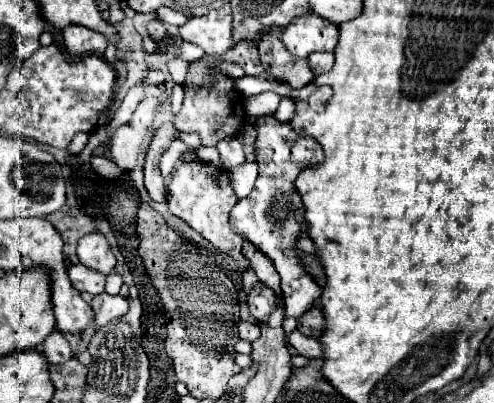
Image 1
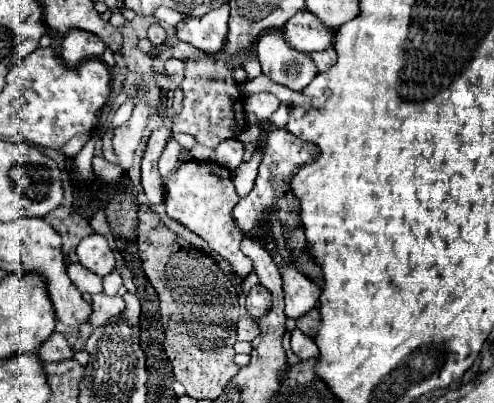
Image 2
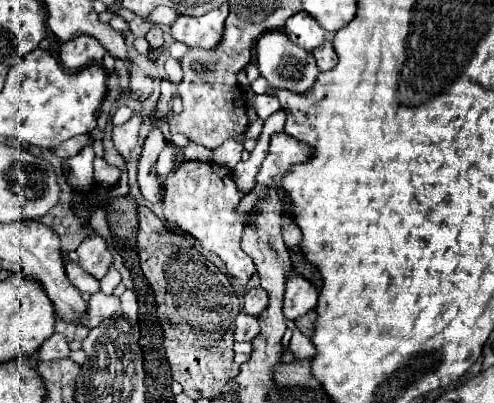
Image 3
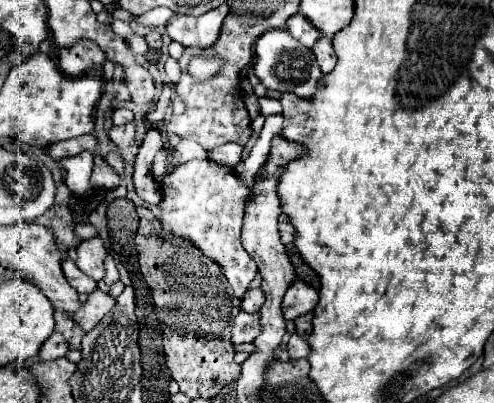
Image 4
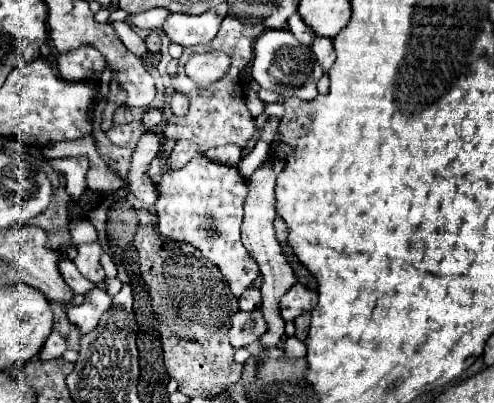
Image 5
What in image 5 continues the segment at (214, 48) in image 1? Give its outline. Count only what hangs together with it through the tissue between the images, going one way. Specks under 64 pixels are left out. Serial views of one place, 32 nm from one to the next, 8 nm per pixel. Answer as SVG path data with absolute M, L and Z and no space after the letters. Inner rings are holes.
M220 4L216 8L210 8L208 12L200 16L188 16L188 14L170 14L164 22L166 36L180 44L180 46L196 46L196 44L210 44L214 36L218 34L220 22L224 20L228 12L226 4Z

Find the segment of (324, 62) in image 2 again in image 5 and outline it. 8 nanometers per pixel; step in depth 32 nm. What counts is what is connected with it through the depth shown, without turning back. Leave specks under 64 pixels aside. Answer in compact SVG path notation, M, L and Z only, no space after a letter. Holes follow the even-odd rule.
M318 38L312 46L316 58L318 58L318 64L324 68L324 72L328 72L336 60L336 54L334 54L334 48L332 48L332 38Z

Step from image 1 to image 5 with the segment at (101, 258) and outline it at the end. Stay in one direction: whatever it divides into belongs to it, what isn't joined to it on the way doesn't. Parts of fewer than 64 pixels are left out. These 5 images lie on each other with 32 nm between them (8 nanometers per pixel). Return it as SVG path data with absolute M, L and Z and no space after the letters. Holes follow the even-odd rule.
M100 240L88 242L88 244L80 244L78 246L78 256L74 258L76 268L94 284L98 284L100 280L104 280L104 268L100 264L100 256L104 254L104 248L100 246Z

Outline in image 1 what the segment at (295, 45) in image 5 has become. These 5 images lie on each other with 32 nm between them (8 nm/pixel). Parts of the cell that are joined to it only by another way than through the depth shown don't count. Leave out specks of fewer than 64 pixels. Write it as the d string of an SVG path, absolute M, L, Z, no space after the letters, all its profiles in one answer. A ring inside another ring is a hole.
M278 34L268 36L268 40L258 42L260 60L264 70L272 78L284 78L292 88L302 88L312 82L312 72L306 58L294 58L278 38Z

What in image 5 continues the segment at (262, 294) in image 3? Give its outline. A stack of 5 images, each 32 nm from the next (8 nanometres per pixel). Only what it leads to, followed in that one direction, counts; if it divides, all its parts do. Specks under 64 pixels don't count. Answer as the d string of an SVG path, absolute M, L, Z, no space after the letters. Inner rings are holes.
M248 288L240 296L240 310L244 310L244 312L256 310L256 308L260 308L260 304L262 304L262 294L258 288Z

